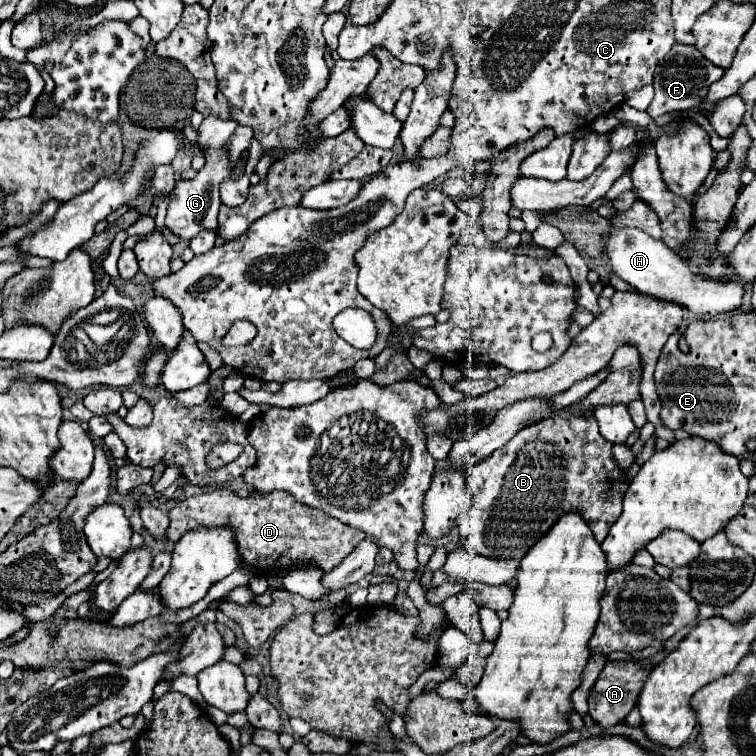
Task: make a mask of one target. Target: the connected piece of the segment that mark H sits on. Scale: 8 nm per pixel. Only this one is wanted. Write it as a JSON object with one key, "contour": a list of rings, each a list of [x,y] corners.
{"contour":[[[634,227],[614,229],[614,233],[608,235],[604,241],[608,247],[608,257],[614,273],[644,295],[650,295],[666,303],[676,303],[680,307],[686,307],[694,315],[704,315],[710,319],[716,319],[722,313],[730,313],[742,307],[744,287],[740,281],[736,279],[714,281],[694,273],[694,269],[690,269],[682,257],[674,255],[674,251],[670,251],[662,241],[652,239],[640,229]]]}

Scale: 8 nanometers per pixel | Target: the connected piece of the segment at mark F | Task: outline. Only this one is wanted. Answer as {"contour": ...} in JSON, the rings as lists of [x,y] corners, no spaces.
{"contour":[[[676,43],[670,49],[670,55],[666,55],[666,59],[662,59],[662,63],[658,63],[656,73],[654,73],[654,101],[652,105],[646,109],[648,115],[652,119],[664,115],[664,113],[686,113],[690,109],[694,109],[704,97],[706,91],[710,87],[710,83],[718,81],[724,75],[724,69],[706,61],[706,57],[702,57],[700,51],[696,51],[694,45],[680,45]]]}

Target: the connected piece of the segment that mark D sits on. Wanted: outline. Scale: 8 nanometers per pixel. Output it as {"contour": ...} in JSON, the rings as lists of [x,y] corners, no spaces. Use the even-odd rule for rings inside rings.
{"contour":[[[214,489],[180,501],[170,511],[170,519],[172,523],[168,539],[172,543],[176,543],[184,533],[196,527],[228,525],[234,531],[240,561],[248,565],[258,577],[266,577],[276,571],[288,571],[290,567],[306,563],[314,563],[324,573],[328,573],[364,537],[360,529],[344,525],[342,521],[326,515],[318,507],[308,507],[304,503],[298,503],[286,491],[272,491],[266,495],[252,491],[246,499],[242,499],[228,489]]]}

